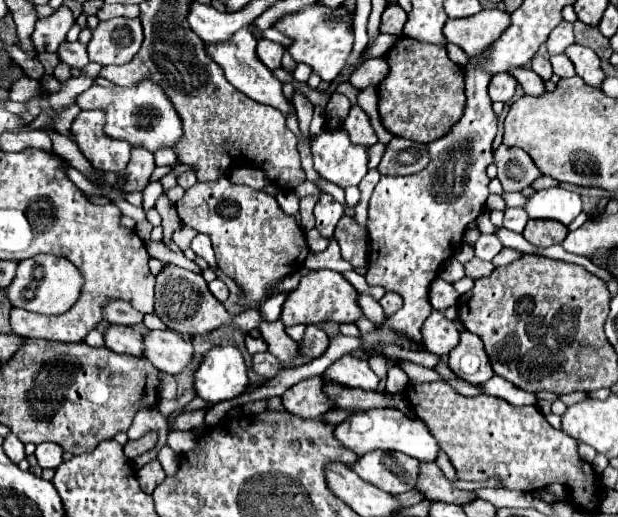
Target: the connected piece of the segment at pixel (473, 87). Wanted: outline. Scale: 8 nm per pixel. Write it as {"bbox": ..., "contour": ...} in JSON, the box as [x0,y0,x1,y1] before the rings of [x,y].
{"bbox":[361,64,497,354],"contour":[[[467,64],[465,78],[467,104],[463,120],[457,122],[447,136],[429,144],[429,166],[411,176],[381,176],[371,194],[367,222],[371,256],[365,278],[371,286],[383,286],[385,290],[397,292],[405,304],[401,312],[393,314],[375,334],[361,336],[363,348],[369,354],[377,352],[381,344],[395,344],[397,332],[413,342],[421,342],[421,324],[433,310],[427,298],[429,280],[433,280],[441,264],[461,248],[465,226],[477,218],[489,196],[485,168],[493,162],[491,144],[497,134],[497,114],[487,94],[491,76]]]}

